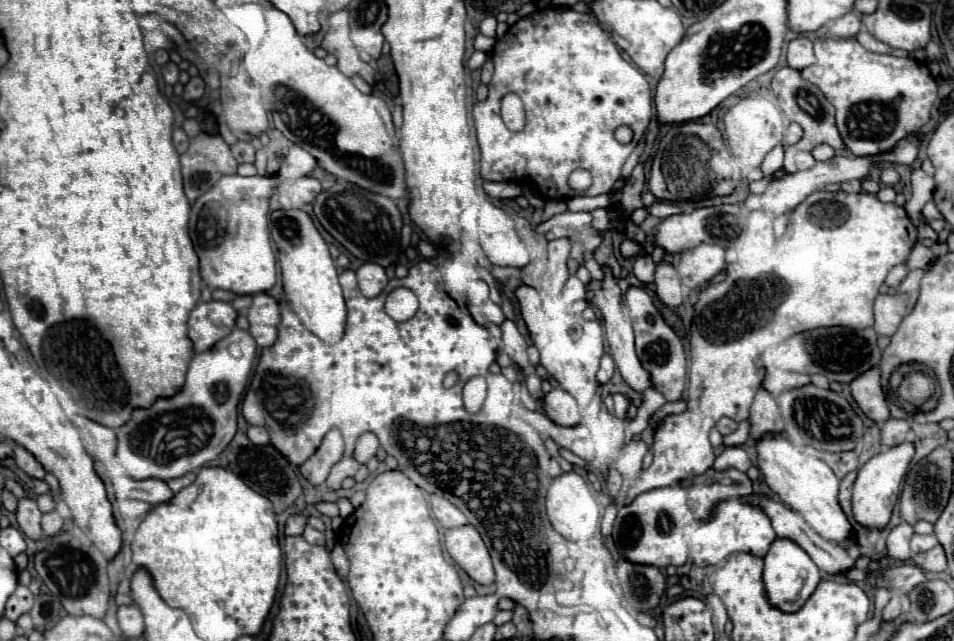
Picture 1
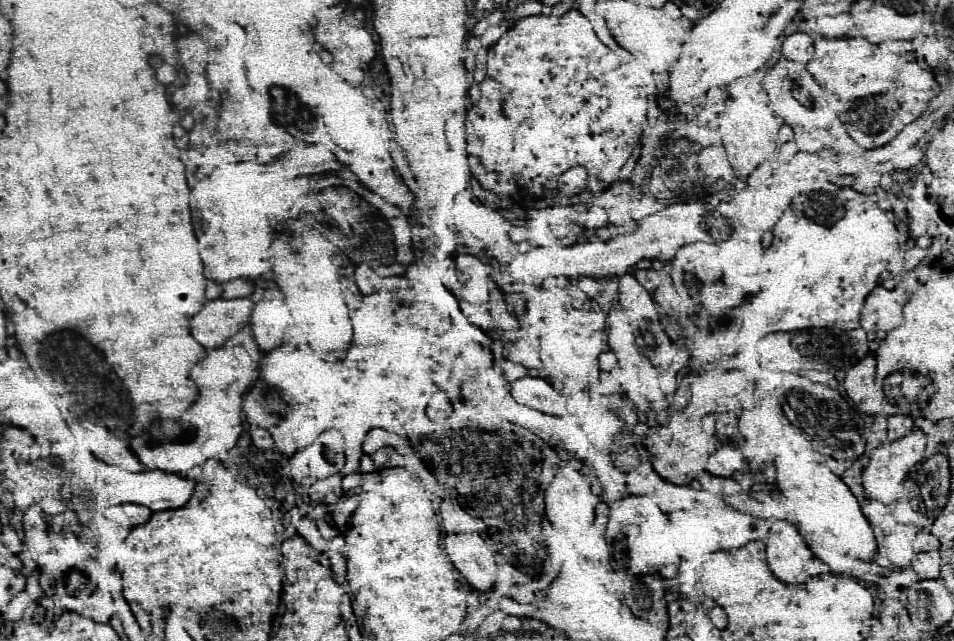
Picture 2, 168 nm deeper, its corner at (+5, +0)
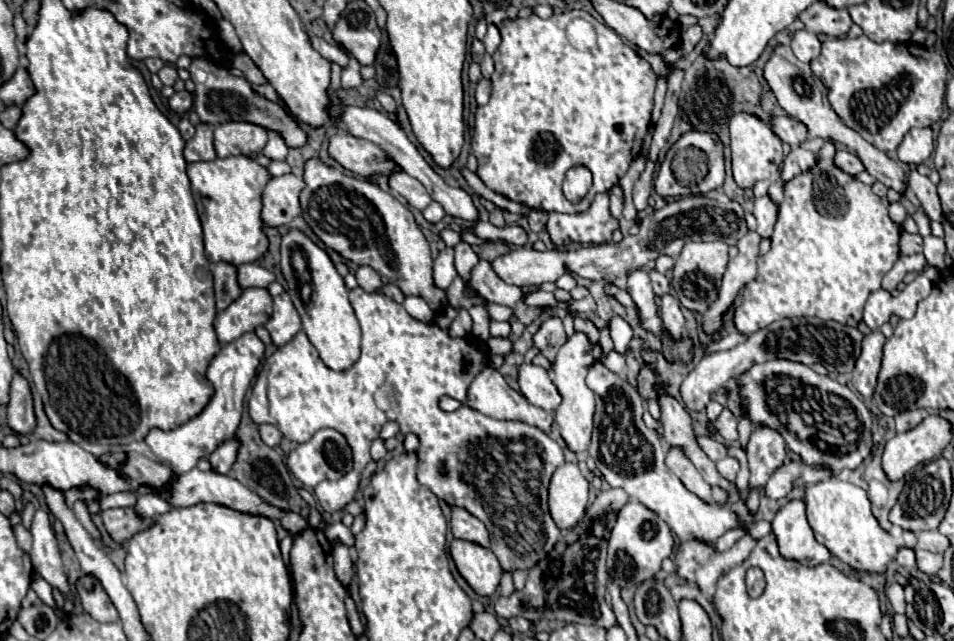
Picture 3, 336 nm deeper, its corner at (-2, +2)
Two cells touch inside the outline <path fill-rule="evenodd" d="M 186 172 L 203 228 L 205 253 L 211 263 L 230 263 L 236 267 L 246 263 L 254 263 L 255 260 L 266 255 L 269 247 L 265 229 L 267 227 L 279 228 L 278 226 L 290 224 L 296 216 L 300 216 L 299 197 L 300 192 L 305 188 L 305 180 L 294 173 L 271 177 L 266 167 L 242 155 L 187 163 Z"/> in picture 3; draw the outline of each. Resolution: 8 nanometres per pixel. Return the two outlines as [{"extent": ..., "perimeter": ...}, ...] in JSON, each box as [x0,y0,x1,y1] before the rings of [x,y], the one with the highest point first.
[{"extent":[186,155,270,267],"perimeter":[[[238,155],[187,163],[186,172],[203,228],[205,253],[211,263],[230,263],[238,267],[265,256],[269,240],[262,223],[261,198],[270,177],[266,167]]]},{"extent":[261,173,305,228],"perimeter":[[[294,173],[269,177],[261,198],[261,217],[265,228],[279,228],[300,216],[299,197],[303,188],[305,180]]]}]

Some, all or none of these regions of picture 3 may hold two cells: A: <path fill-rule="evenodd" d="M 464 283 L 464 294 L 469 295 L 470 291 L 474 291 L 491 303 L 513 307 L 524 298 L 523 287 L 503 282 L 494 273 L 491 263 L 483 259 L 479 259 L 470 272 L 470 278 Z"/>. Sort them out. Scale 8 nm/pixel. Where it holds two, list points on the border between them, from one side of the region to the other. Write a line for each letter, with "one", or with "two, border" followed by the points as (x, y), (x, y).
A: one

